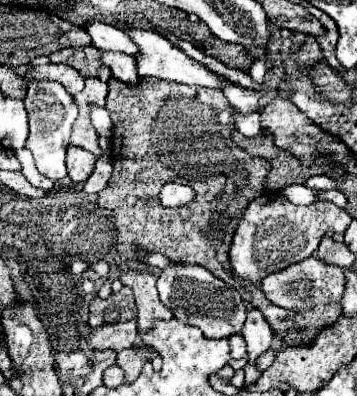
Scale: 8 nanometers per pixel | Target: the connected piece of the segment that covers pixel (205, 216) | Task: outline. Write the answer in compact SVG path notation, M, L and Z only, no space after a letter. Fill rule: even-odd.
M155 77L141 79L137 87L111 79L105 109L113 121L113 177L105 191L99 193L99 205L115 213L119 255L123 259L137 259L135 249L141 247L151 253L161 253L175 263L205 267L235 287L243 301L259 309L281 341L289 329L303 331L303 341L293 343L293 347L311 345L325 327L341 317L341 305L319 305L309 313L285 313L261 289L249 285L249 281L241 281L229 269L227 253L235 227L245 207L265 193L265 179L271 165L231 141L235 117L223 93ZM165 183L189 185L195 191L195 199L177 209L163 207L159 191Z

